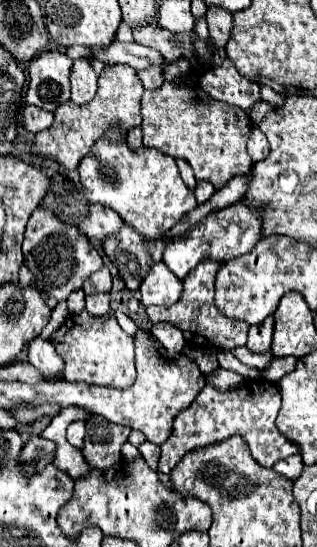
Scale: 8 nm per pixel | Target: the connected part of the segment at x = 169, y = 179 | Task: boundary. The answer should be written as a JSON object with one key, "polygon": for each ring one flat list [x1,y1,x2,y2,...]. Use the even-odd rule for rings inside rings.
{"polygon":[[114,123,80,161,78,173,86,199,90,203,108,205,124,219,124,223,132,225,132,229,140,231,140,235,148,239,166,235,188,211,198,207,194,191,184,185,176,161,170,155,164,155,154,147,132,151,126,139,124,129]]}

